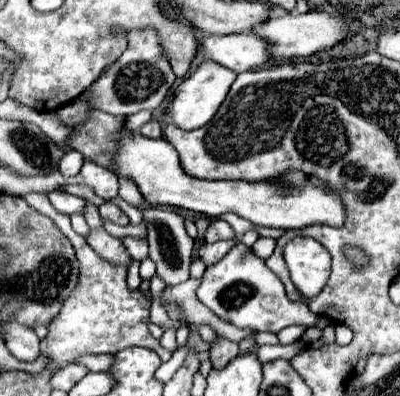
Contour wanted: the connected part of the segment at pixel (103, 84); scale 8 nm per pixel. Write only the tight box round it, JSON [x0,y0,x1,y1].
[82,29,176,117]

